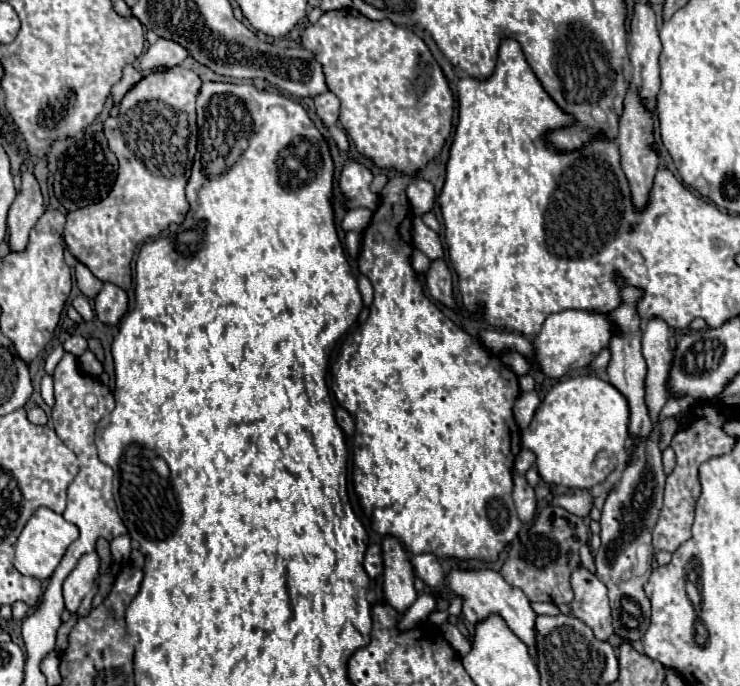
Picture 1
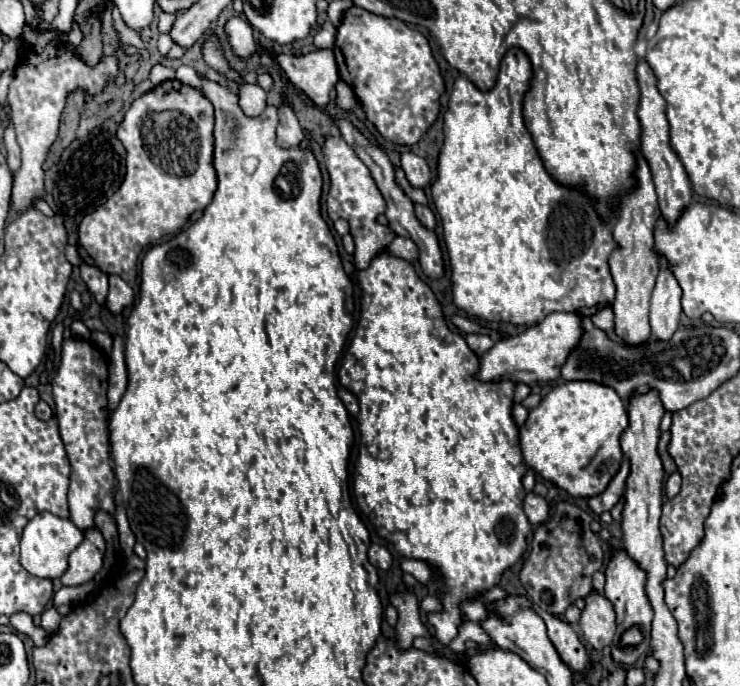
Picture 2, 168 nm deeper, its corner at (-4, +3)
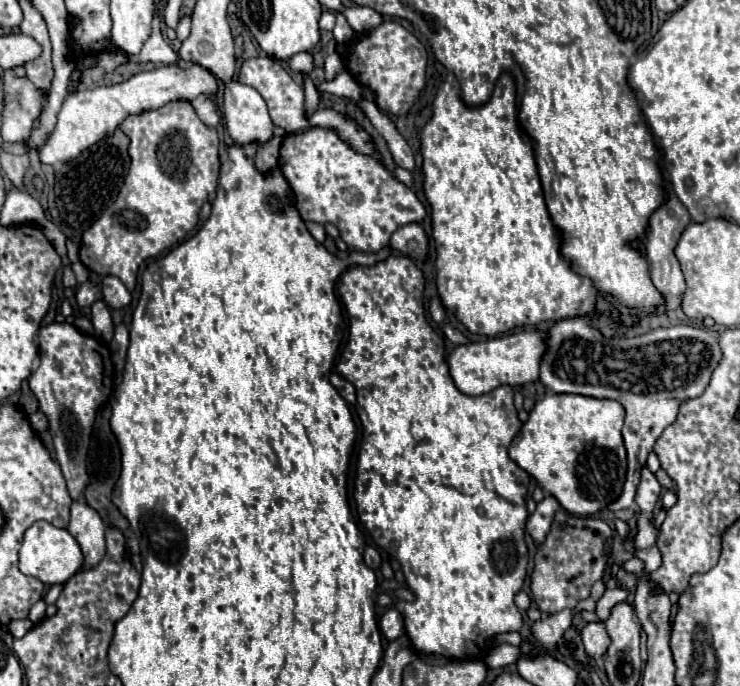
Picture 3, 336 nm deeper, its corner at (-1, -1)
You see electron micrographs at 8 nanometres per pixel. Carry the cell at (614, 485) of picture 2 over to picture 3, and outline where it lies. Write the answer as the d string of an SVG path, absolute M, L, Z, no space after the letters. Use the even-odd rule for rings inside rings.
M583 318L555 322L545 336L545 354L541 358L541 384L561 394L581 394L591 398L609 398L625 408L623 440L629 468L623 494L609 510L629 508L639 486L641 468L653 450L655 440L667 424L675 422L679 404L699 396L709 384L711 372L721 360L721 348L715 334L695 326L659 328L635 338L605 338Z

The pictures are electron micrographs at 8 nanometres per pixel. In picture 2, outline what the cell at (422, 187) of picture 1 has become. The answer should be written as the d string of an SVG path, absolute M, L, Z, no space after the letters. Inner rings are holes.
M406 152L402 154L402 170L406 174L406 180L410 182L412 188L426 188L432 180L432 174L430 174L430 168L426 164L424 158L412 154L412 152Z

